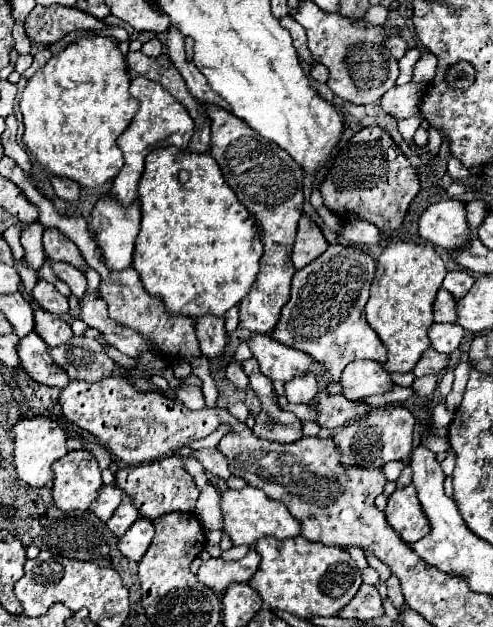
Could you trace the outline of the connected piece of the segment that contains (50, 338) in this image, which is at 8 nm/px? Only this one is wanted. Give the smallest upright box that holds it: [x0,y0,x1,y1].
[25,296,73,346]

